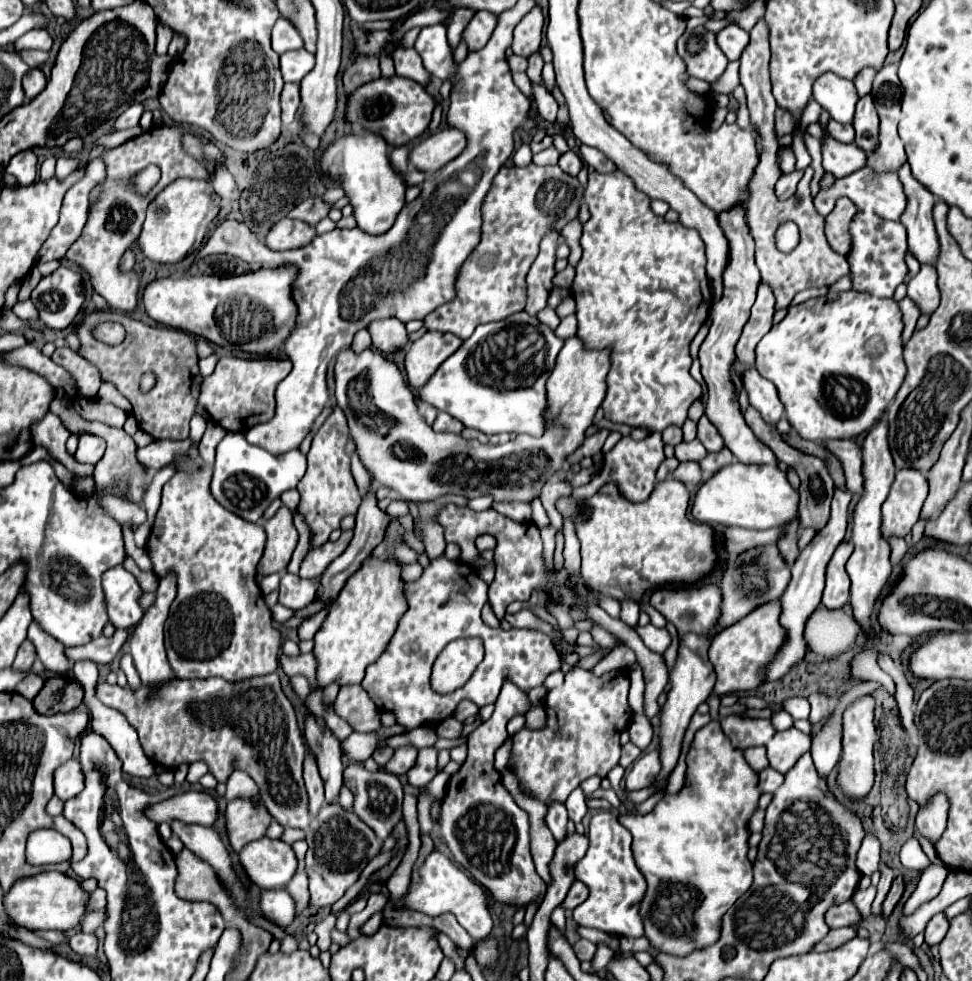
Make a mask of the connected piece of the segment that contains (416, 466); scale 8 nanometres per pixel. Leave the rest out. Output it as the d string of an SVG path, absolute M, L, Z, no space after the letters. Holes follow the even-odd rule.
M574 335L566 339L562 347L556 367L548 377L546 391L548 391L548 429L542 437L528 437L518 435L516 439L504 445L482 445L478 441L466 441L456 433L450 431L434 431L422 413L418 411L416 397L410 391L408 383L402 377L402 371L382 357L378 351L366 349L364 353L356 355L350 349L342 351L336 359L336 401L338 407L344 411L348 419L350 437L356 445L356 451L362 459L362 465L374 475L374 481L380 485L396 491L404 501L432 501L442 495L466 495L468 499L480 497L490 493L494 501L530 501L542 489L542 485L564 465L564 459L574 453L582 441L586 429L592 425L596 409L602 405L606 395L606 375L610 371L610 351L590 351L584 343ZM460 455L462 459L472 459L476 465L474 469L460 469Z

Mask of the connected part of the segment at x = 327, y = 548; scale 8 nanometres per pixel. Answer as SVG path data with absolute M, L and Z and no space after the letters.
M344 531L338 541L334 541L334 543L332 543L332 541L326 541L324 545L314 547L314 549L306 555L306 559L304 559L302 567L300 567L300 577L304 577L304 579L316 579L318 575L322 575L322 571L324 571L338 555L344 553L344 549L348 547L351 539L352 531Z

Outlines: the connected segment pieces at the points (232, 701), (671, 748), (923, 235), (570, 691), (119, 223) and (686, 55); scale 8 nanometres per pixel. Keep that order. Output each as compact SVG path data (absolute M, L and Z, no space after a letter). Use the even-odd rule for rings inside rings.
M278 673L264 675L258 679L246 679L240 683L228 683L220 677L188 679L188 681L174 679L158 691L156 689L150 691L150 687L144 685L138 691L132 691L128 687L118 687L104 681L98 683L96 697L104 705L120 711L128 719L128 723L138 731L144 753L148 757L154 757L156 765L172 769L178 767L180 763L194 763L202 759L208 763L210 773L218 781L226 781L234 769L244 769L256 781L264 807L282 827L306 829L310 825L312 815L308 809L308 795L302 779L302 759L306 743L298 727L294 707L280 689Z
M686 635L678 647L678 659L676 659L676 665L670 673L670 683L672 683L672 689L668 693L668 701L666 705L662 707L662 719L660 719L660 741L662 741L662 749L660 749L660 759L662 759L662 773L658 777L658 783L672 773L672 769L676 767L678 763L678 757L680 757L680 747L682 747L682 737L684 737L684 731L690 723L690 717L694 715L694 711L698 709L700 703L704 703L712 689L714 689L714 683L716 683L716 673L714 673L714 667L708 659L708 641L704 637L698 637L698 635Z
M908 163L902 165L902 169L898 171L898 177L908 197L908 207L900 217L900 223L908 231L908 251L922 265L936 267L936 259L940 251L940 243L934 229L934 219L932 219L932 207L936 203L936 197L912 177Z
M572 667L564 685L546 693L546 725L542 729L524 727L514 735L510 769L518 775L522 787L548 805L552 799L564 801L588 777L606 777L620 761L620 733L632 717L628 691L630 677L626 669L614 669L594 679L592 671Z
M162 125L162 127L152 127L144 131L142 135L122 143L120 147L112 149L110 153L104 155L106 161L106 183L102 197L96 207L92 207L88 215L88 223L80 237L70 245L66 259L82 265L92 281L92 287L98 295L102 295L108 303L110 309L120 309L120 311L136 311L138 309L138 293L140 293L140 277L136 271L122 271L120 269L120 259L124 251L138 239L142 231L142 223L146 217L146 207L148 203L172 181L180 177L190 177L190 179L208 179L208 171L186 155L186 151L180 145L180 137L186 129L178 125ZM146 165L158 165L162 169L162 179L158 185L146 195L138 197L132 189L128 189L128 177L132 171L140 171Z
M698 25L692 33L684 33L678 41L678 55L682 57L690 77L698 77L714 85L726 71L728 59L716 45L714 33Z

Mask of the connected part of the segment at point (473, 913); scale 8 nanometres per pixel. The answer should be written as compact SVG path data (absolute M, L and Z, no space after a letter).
M432 851L424 859L424 863L420 867L420 881L412 887L410 895L406 897L404 907L426 913L430 917L452 913L456 917L456 921L470 933L470 937L474 941L480 941L486 935L490 935L490 931L494 927L492 915L488 911L488 891L478 881L474 881L470 875L466 875L454 861L450 861L440 851Z

